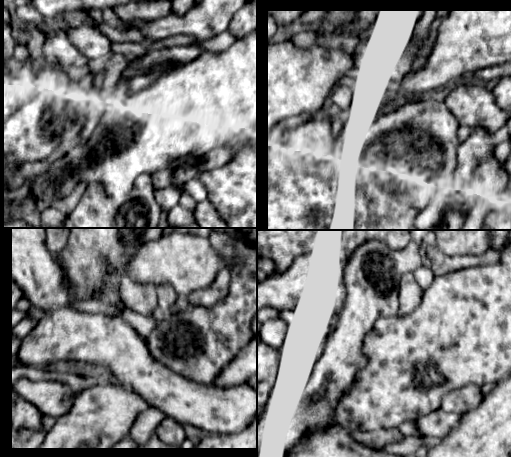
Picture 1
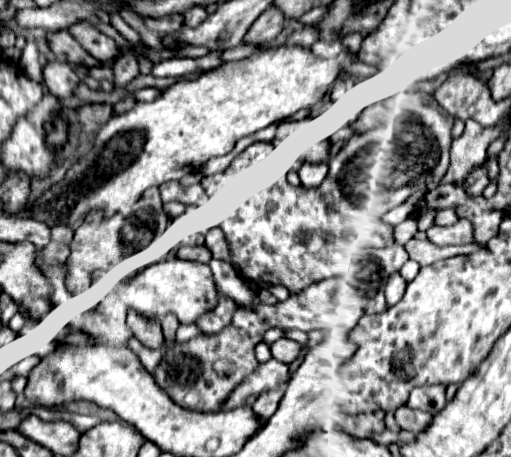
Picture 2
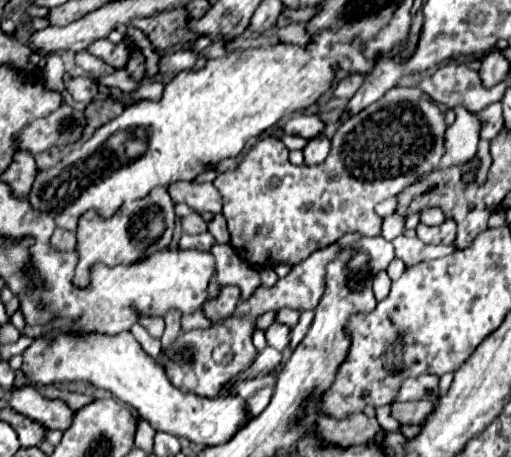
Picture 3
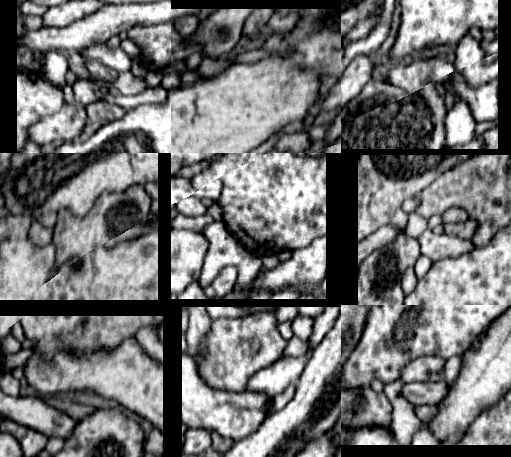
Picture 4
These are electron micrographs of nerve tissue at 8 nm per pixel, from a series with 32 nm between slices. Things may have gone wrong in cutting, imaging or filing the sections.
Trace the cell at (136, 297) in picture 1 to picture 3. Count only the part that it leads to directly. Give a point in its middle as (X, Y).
(155, 326)

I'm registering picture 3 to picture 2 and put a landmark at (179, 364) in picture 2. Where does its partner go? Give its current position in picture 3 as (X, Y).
(178, 349)

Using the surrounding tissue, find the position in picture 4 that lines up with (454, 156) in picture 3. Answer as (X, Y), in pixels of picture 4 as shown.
(450, 142)

